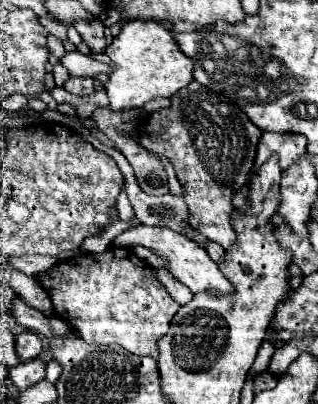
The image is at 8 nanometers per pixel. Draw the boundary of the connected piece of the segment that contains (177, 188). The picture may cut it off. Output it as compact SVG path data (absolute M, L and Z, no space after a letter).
M157 155L159 157L159 161L163 163L163 167L165 167L165 171L167 171L167 177L168 177L168 183L169 183L169 192L172 195L179 195L181 193L182 188L180 183L177 180L177 177L175 177L175 169L173 169L173 165L165 159L165 157L161 157L161 155Z

